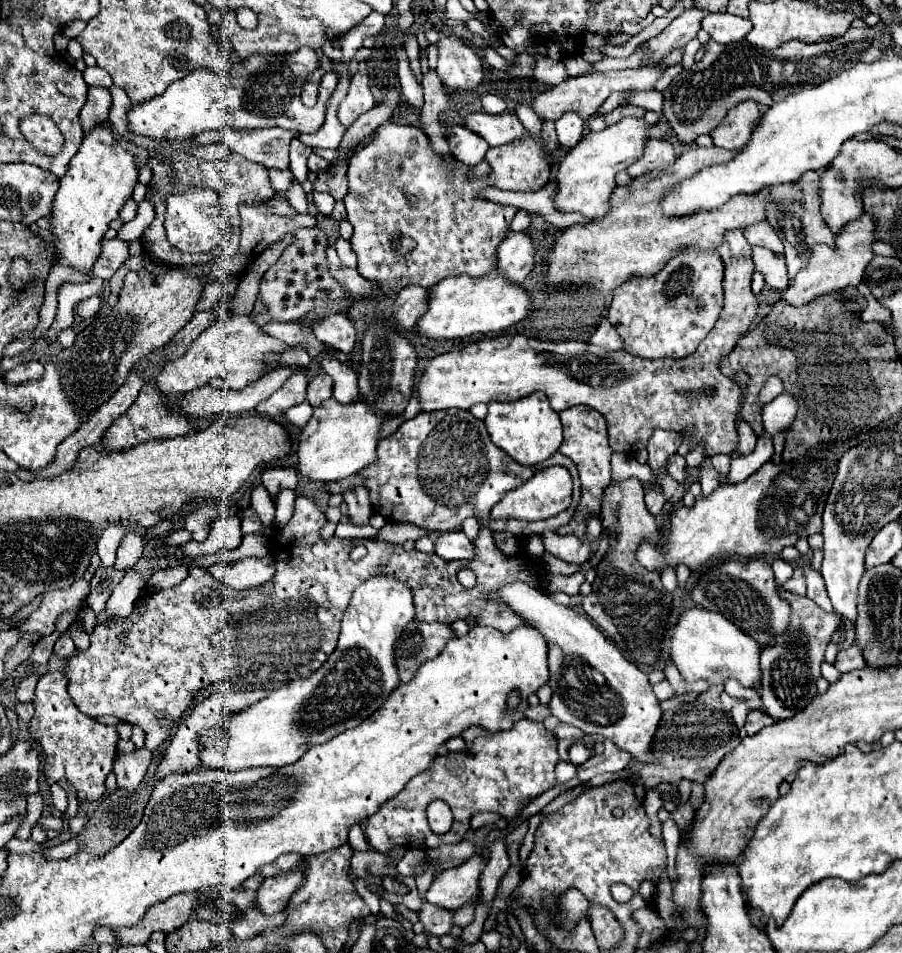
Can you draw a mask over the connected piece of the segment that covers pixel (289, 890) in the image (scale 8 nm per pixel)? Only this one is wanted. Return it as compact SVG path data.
M304 861L296 871L280 873L276 877L266 877L260 889L256 891L256 909L264 915L276 915L280 909L284 909L290 895L302 885L302 871L304 871Z

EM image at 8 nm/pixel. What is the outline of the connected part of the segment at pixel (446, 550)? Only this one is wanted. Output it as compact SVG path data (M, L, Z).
M462 531L444 533L436 539L434 545L436 545L436 555L448 561L458 561L458 559L470 561L474 557L474 545Z

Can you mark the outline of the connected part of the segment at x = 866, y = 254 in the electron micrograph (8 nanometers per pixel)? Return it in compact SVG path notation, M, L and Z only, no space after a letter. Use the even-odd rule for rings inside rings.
M862 215L860 219L850 221L848 225L844 225L844 229L840 229L840 233L834 235L836 237L834 247L824 245L824 243L818 243L818 245L810 247L806 267L802 267L798 271L798 275L792 279L792 283L786 289L774 293L776 299L786 301L792 307L802 307L818 295L834 293L834 291L840 291L840 289L850 287L850 285L856 287L862 281L864 269L866 269L866 265L870 263L870 259L874 255L870 251L870 243L876 241L876 237L872 235L872 229L874 229L874 219L868 217L868 215Z

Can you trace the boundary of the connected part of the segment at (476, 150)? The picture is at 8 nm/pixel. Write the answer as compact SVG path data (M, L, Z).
M454 125L446 139L448 139L452 155L458 161L462 161L462 163L466 163L470 167L478 165L484 159L488 147L490 147L480 135L476 135L474 131L470 131L470 129L462 127L462 125Z

